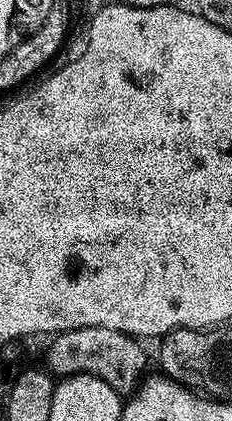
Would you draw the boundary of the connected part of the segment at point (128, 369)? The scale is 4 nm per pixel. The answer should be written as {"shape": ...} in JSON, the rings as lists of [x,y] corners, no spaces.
{"shape":[[[83,327],[73,331],[61,331],[49,343],[52,344],[48,347],[47,366],[53,376],[93,375],[106,381],[106,385],[110,385],[110,389],[114,389],[122,397],[135,395],[138,384],[145,378],[144,366],[148,359],[144,356],[143,349],[136,344],[139,342],[133,336],[121,331]]]}

